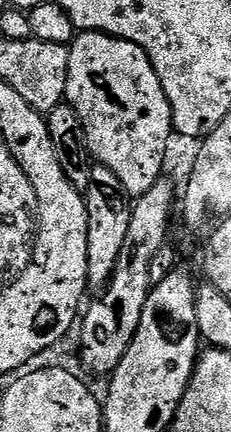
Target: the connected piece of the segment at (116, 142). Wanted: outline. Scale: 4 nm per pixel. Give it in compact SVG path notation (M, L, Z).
M80 32L72 39L68 55L70 68L66 80L66 102L82 124L88 141L88 153L99 165L110 168L112 178L120 181L119 189L129 199L142 197L161 181L166 140L173 132L170 100L166 100L166 92L146 52L132 42L115 38L112 34Z

